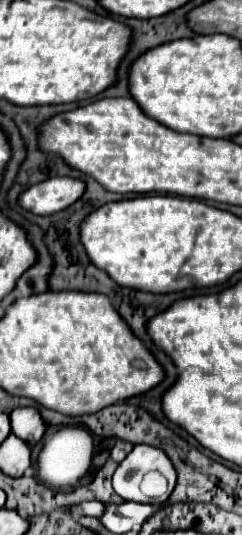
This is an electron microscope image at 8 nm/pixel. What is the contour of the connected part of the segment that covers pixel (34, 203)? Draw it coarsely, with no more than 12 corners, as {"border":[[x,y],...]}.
{"border":[[51,177],[29,187],[21,207],[51,215],[85,193],[85,181]]}

